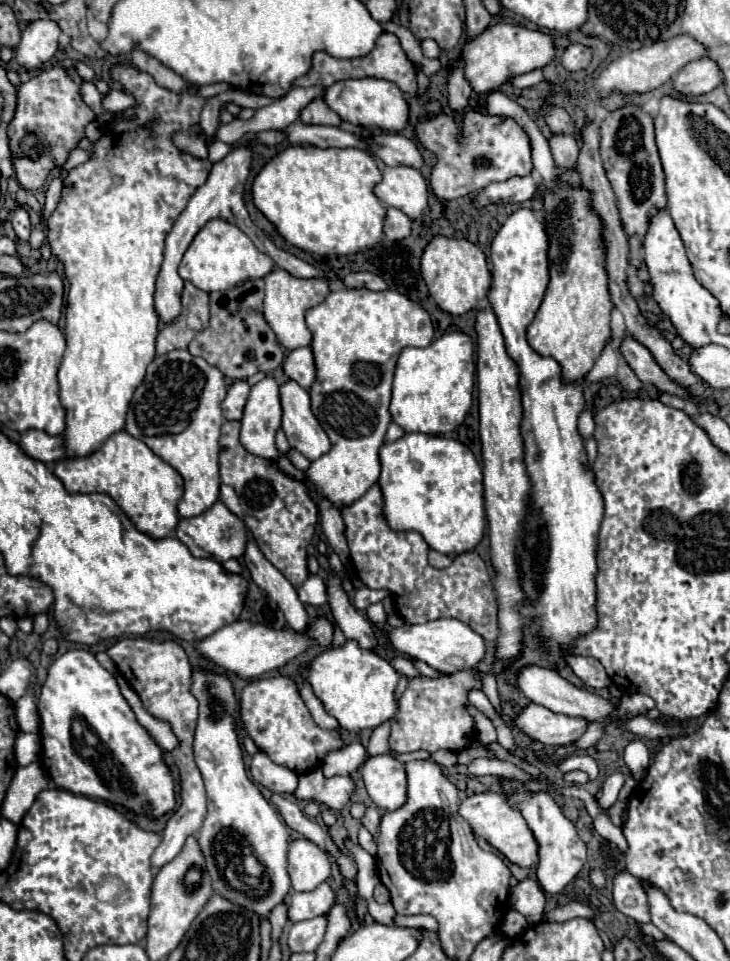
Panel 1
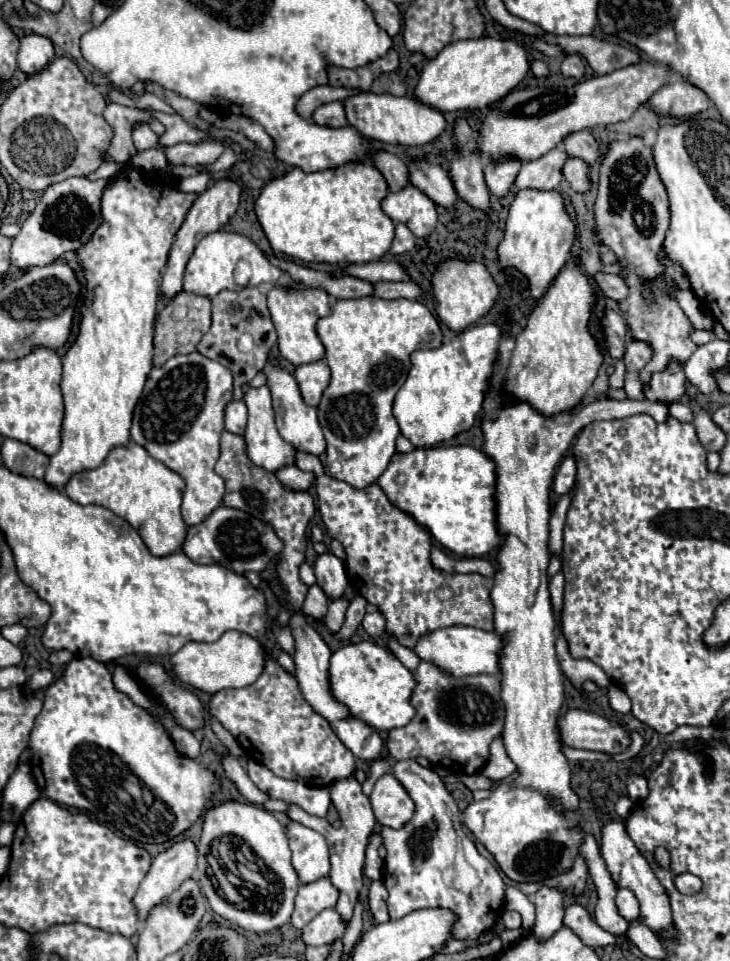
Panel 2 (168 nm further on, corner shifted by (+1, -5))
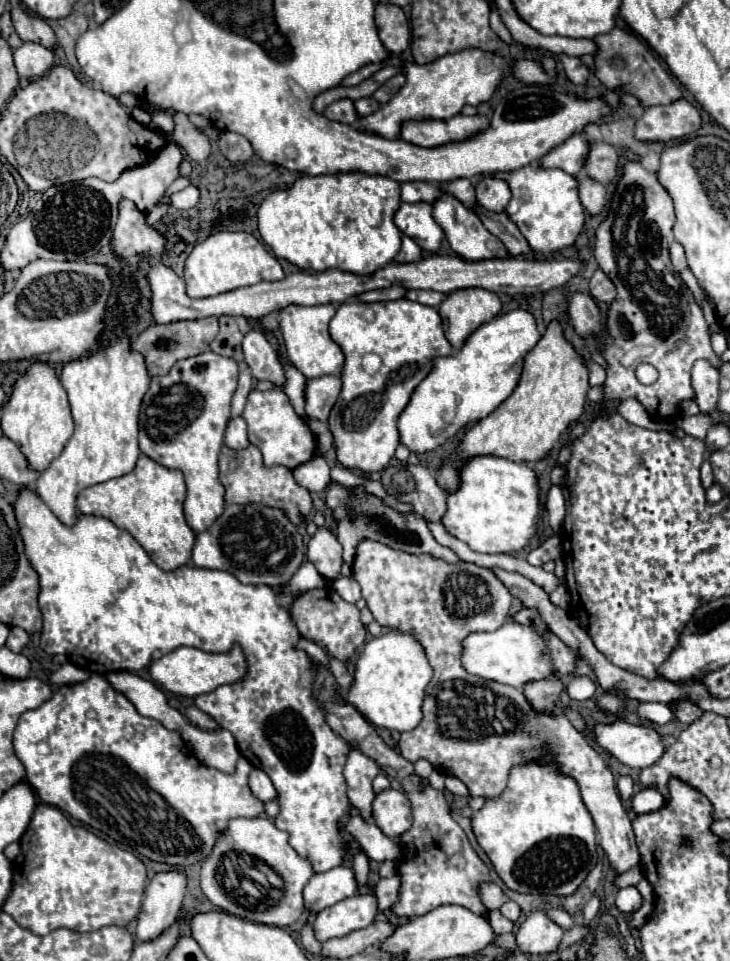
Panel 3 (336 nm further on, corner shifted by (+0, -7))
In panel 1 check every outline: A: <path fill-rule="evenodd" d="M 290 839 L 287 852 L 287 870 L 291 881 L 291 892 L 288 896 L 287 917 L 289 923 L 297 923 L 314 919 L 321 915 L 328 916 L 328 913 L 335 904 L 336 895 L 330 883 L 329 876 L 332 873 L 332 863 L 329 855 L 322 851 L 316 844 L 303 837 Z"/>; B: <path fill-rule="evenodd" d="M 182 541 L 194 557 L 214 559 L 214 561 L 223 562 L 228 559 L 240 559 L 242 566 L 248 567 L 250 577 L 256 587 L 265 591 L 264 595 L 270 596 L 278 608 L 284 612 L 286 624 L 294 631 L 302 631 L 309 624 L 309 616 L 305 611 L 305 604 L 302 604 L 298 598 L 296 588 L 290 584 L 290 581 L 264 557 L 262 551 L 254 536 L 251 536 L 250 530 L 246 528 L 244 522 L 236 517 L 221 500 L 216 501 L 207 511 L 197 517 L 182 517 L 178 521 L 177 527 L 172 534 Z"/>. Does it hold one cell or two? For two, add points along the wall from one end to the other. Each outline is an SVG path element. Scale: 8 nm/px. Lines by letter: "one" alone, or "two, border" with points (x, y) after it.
A: two, border (327, 881), (318, 884), (312, 890), (292, 891)
B: two, border (250, 536), (246, 539), (240, 558)

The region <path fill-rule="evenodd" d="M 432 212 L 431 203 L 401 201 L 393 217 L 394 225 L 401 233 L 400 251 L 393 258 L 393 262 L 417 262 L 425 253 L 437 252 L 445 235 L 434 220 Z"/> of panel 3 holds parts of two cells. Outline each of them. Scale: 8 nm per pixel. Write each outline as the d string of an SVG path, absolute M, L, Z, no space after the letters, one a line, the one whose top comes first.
M401 201L393 217L394 225L399 228L401 235L410 236L428 254L436 253L445 238L432 212L431 203Z
M401 235L401 245L400 251L397 252L396 257L393 258L393 262L397 263L407 263L407 262L417 262L425 256L421 246L418 246L417 242L414 242L410 236Z

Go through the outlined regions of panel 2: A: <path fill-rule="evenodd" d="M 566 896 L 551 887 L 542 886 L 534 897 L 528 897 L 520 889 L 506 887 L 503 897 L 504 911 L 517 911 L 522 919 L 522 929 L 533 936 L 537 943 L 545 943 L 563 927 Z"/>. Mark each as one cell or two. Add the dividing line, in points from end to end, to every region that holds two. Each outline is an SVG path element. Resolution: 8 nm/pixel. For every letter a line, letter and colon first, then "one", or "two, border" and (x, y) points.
A: two, border (531, 897), (530, 900), (535, 916), (529, 933)

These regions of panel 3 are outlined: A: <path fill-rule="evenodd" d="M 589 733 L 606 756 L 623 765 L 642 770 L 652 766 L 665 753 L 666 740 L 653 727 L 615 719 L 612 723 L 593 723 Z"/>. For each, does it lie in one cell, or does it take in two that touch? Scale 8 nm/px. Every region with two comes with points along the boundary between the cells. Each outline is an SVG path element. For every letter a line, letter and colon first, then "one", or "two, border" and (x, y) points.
A: one

